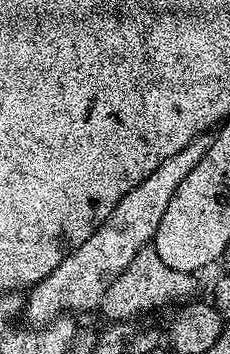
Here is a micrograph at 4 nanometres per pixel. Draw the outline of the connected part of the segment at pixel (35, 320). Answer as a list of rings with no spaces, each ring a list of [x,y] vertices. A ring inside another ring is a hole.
[[[212,131],[202,132],[184,148],[179,154],[171,154],[171,158],[163,158],[159,166],[135,190],[123,194],[123,198],[111,210],[111,214],[47,278],[43,278],[38,284],[28,289],[29,301],[25,304],[25,316],[30,320],[28,323],[33,326],[44,326],[57,320],[62,314],[74,314],[73,312],[89,312],[100,309],[101,302],[109,284],[115,279],[118,273],[128,270],[132,260],[140,250],[152,245],[153,236],[159,230],[159,222],[163,222],[163,214],[167,214],[167,206],[171,198],[175,198],[175,190],[187,178],[187,174],[203,162],[203,154],[211,150],[211,142],[214,133]]]

